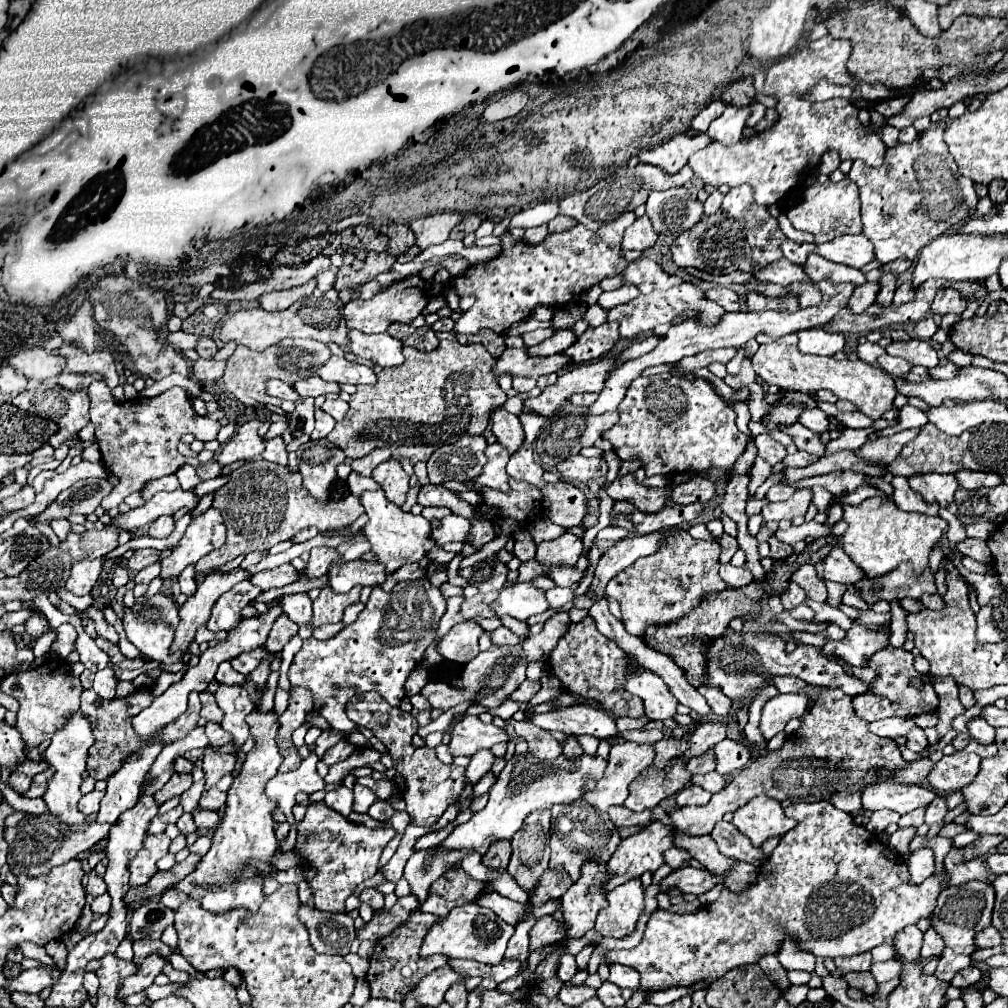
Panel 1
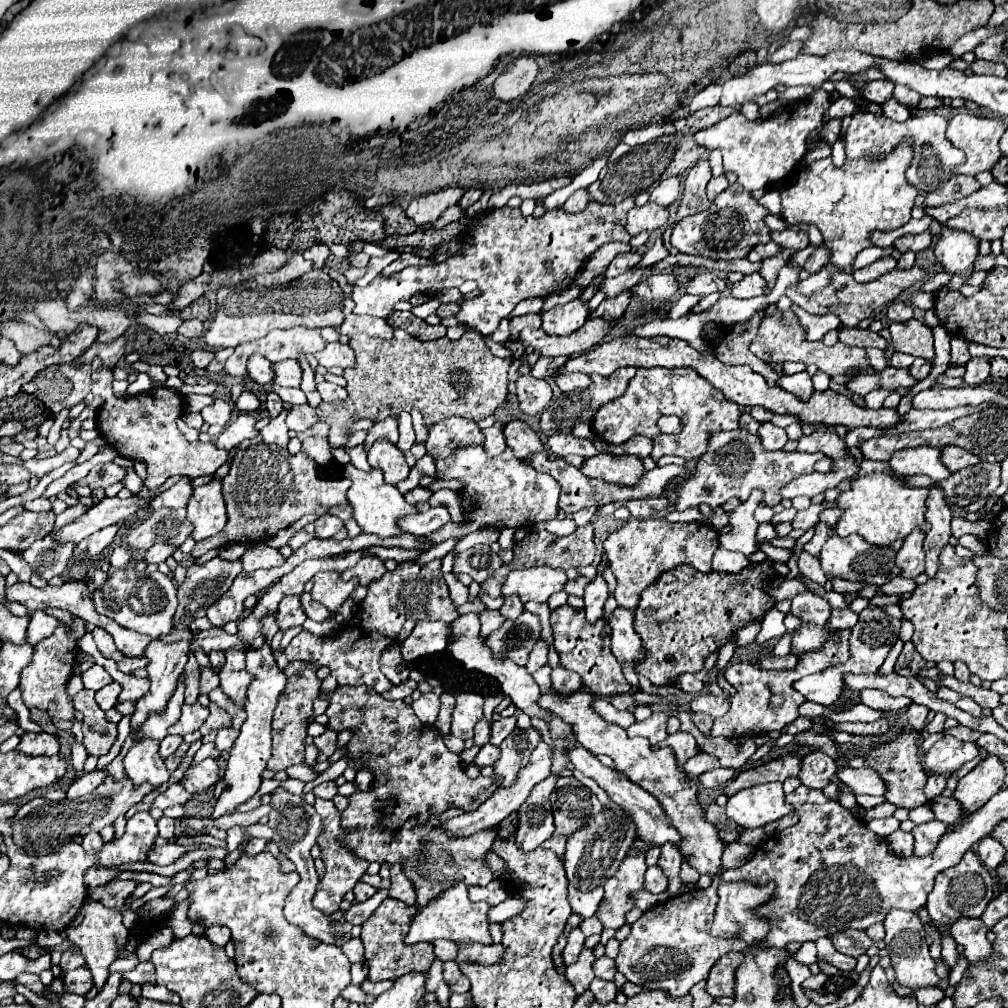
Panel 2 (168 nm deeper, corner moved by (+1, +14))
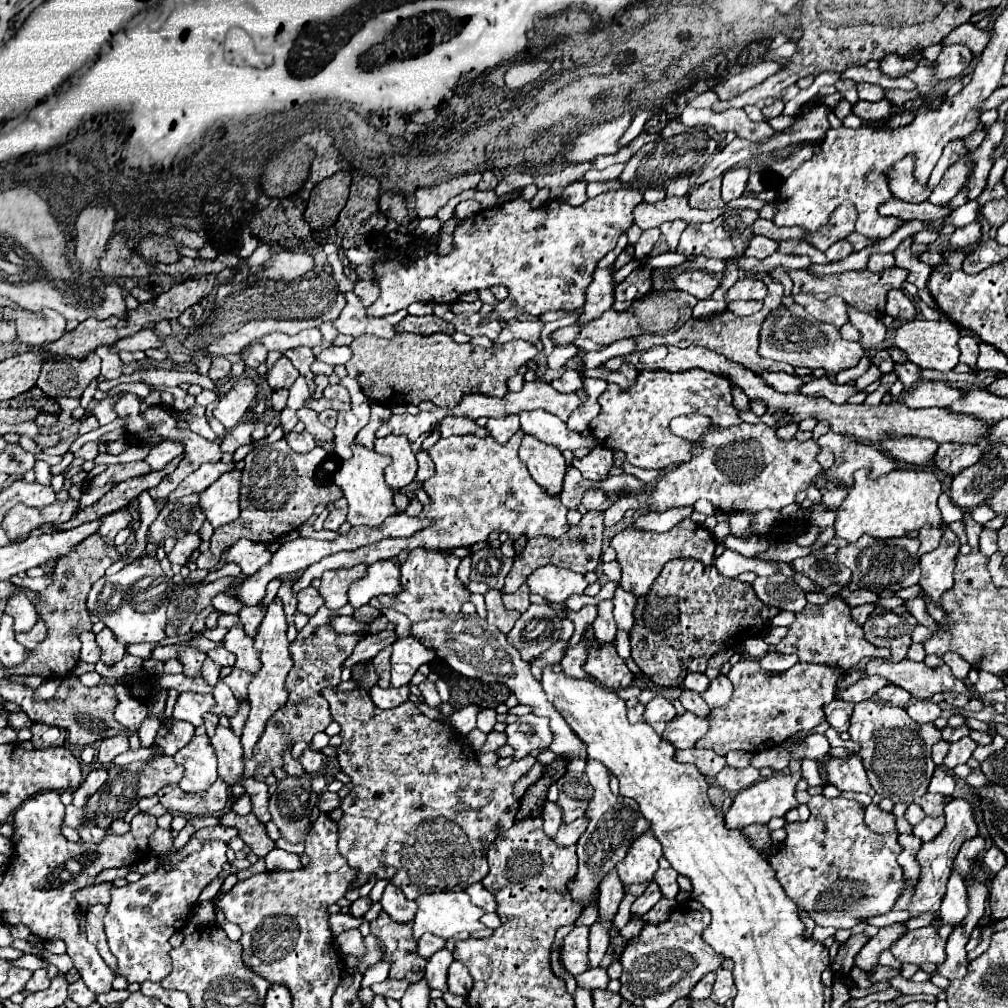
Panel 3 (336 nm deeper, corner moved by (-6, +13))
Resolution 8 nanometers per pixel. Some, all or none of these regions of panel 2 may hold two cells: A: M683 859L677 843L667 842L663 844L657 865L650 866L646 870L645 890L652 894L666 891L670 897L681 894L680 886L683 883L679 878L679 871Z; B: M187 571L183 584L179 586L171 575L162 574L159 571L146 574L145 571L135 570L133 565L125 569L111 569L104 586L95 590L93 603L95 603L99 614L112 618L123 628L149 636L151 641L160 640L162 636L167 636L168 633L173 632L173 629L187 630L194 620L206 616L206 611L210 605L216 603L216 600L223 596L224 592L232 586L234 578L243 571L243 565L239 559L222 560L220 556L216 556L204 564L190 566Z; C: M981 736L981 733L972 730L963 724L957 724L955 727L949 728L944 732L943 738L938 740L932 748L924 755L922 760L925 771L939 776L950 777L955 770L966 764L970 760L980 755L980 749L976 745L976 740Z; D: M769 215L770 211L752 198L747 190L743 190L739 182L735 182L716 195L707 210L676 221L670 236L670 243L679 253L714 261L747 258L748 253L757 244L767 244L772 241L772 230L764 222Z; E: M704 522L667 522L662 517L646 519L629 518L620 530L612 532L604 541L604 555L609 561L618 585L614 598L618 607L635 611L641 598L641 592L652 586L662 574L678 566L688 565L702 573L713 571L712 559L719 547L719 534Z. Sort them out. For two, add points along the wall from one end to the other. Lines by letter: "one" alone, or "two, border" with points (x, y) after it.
A: two, border (656, 865), (667, 877), (668, 882), (665, 890)
B: two, border (177, 585), (177, 604), (171, 620), (173, 628)
C: two, border (946, 732), (960, 740), (975, 742)
D: one
E: one

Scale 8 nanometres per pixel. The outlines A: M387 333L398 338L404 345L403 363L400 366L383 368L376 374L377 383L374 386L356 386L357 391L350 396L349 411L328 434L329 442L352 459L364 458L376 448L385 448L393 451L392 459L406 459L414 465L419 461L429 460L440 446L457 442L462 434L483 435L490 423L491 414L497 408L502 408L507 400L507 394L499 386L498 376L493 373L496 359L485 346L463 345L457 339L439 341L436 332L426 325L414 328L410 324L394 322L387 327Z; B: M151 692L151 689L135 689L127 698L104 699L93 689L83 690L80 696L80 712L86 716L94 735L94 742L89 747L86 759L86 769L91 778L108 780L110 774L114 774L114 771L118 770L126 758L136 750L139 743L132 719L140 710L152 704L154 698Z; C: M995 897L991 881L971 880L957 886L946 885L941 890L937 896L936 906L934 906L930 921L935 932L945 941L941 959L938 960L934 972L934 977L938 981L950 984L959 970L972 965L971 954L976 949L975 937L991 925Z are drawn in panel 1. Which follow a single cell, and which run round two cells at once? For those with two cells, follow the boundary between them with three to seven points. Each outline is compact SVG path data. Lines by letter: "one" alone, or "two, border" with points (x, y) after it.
A: two, border (440, 341), (430, 351), (420, 351), (411, 345), (404, 346)
B: one
C: one

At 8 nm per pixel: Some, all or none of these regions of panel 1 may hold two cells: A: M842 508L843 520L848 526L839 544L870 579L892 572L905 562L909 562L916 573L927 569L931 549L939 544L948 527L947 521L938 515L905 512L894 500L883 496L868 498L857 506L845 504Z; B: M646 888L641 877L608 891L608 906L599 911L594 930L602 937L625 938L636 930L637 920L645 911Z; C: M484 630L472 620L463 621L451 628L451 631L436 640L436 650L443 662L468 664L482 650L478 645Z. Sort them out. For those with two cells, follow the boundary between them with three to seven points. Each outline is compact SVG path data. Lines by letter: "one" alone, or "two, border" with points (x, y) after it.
A: one
B: one
C: one

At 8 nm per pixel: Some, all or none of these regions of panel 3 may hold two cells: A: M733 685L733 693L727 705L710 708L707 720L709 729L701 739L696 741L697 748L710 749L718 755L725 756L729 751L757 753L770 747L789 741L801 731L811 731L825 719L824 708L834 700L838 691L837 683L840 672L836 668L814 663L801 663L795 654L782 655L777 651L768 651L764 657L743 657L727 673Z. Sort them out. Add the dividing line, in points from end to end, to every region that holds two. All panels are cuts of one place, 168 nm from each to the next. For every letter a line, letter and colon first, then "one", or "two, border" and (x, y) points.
A: two, border (758, 659), (757, 662), (767, 671), (771, 672), (783, 672), (798, 662)

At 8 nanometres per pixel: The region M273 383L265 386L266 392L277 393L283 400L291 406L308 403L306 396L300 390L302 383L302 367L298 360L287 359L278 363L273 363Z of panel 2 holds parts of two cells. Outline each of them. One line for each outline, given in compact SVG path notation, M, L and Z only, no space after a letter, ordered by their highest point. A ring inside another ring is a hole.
M287 359L273 363L273 385L281 387L300 387L302 383L302 367L298 360Z
M267 385L265 386L266 392L277 393L283 400L283 403L288 402L291 406L302 405L308 403L306 396L300 387L281 387L278 385Z

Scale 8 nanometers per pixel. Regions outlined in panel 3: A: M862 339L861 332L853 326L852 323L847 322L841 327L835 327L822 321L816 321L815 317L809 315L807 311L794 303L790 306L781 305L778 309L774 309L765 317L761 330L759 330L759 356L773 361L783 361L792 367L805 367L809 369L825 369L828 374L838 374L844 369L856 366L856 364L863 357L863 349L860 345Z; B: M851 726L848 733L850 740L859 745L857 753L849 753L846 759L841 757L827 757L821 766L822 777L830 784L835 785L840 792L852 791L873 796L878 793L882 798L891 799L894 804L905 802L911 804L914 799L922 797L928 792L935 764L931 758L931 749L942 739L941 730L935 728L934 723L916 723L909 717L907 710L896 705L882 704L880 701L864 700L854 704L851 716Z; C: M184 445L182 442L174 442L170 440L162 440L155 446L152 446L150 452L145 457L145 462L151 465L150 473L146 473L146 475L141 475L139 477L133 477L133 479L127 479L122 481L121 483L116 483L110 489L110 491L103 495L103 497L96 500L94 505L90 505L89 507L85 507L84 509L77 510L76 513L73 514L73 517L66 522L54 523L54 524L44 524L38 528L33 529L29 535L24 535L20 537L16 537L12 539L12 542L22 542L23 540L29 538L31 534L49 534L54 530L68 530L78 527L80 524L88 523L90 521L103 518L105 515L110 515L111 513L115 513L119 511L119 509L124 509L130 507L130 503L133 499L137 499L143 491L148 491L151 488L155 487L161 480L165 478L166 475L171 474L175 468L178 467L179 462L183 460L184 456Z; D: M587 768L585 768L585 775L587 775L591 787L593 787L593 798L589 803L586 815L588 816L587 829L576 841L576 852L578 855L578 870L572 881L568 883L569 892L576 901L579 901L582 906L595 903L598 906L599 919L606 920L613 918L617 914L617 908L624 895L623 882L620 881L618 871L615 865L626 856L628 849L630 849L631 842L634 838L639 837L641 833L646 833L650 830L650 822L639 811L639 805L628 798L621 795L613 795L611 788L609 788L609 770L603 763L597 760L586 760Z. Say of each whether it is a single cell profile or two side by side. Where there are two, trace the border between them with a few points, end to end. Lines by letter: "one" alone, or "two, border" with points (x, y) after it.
A: two, border (840, 327), (839, 332), (842, 338), (859, 343)
B: two, border (856, 753), (865, 773), (875, 793)
C: two, border (183, 454), (175, 456), (159, 470), (152, 470)
D: two, border (614, 868), (598, 884), (595, 903)

